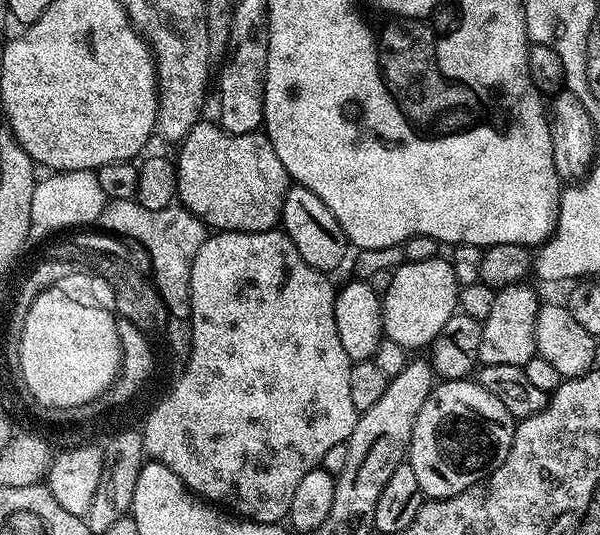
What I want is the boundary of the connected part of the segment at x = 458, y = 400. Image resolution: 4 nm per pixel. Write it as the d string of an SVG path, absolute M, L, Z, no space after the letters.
M471 378L437 382L430 397L426 397L426 405L422 405L422 413L418 413L418 421L414 421L414 433L406 456L406 462L414 469L421 496L449 499L462 493L462 489L470 489L470 485L481 483L487 475L494 473L494 469L498 469L498 465L502 465L502 461L506 461L515 432L516 423L506 405L502 405L494 393L486 393L486 389L479 387Z

